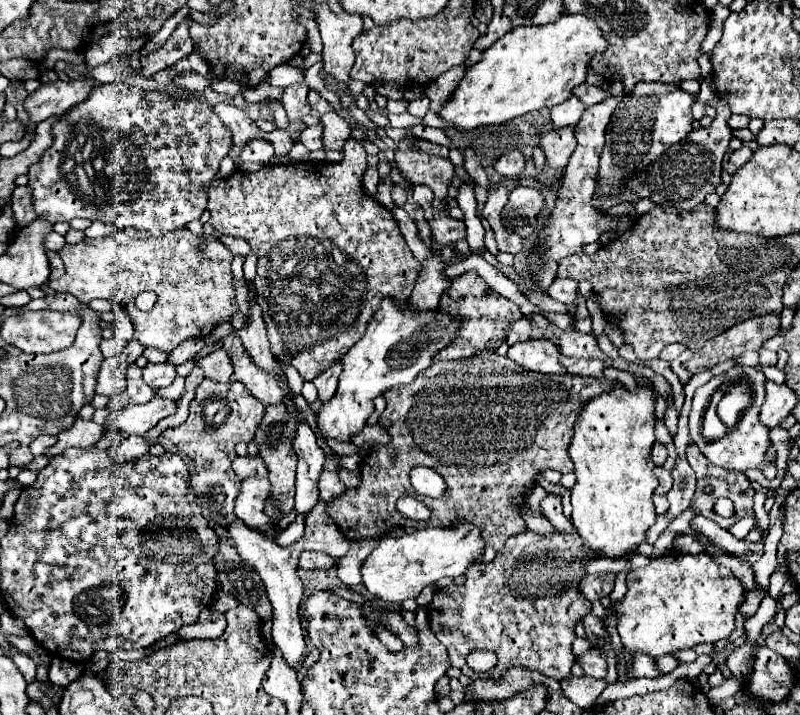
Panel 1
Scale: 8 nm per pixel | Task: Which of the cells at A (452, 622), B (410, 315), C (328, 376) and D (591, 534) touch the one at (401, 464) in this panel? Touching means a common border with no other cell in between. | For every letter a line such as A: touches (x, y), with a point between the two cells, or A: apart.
A: touches (509, 537)
B: touches (410, 382)
C: apart
D: touches (577, 419)

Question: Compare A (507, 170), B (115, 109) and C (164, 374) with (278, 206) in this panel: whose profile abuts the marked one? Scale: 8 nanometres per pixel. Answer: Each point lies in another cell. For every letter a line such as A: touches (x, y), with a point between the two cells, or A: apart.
A: apart
B: touches (207, 193)
C: apart

